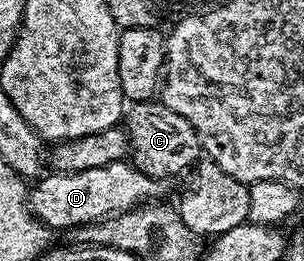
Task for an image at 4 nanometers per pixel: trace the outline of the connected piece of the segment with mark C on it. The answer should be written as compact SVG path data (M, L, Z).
M137 102L124 113L123 127L129 133L131 145L131 163L151 179L164 182L168 176L177 176L185 172L197 159L202 159L203 149L199 134L183 118L175 114L167 105L160 102Z

